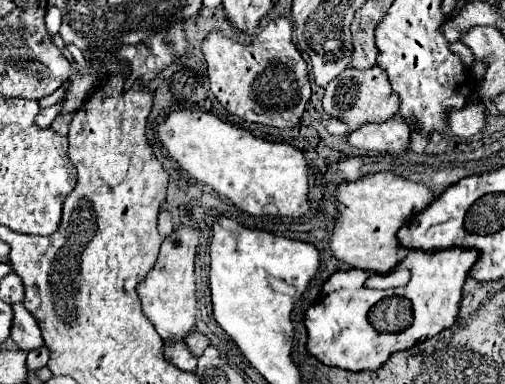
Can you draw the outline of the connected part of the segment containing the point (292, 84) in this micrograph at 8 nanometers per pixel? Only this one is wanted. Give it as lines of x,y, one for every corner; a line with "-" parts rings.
277,18
265,26
265,40
253,40
251,46
237,44
211,32
203,42
203,56
207,60
207,76
211,92
221,106
247,122
257,122
275,128
293,128
299,124
303,110
311,98
307,64
291,40
291,22

